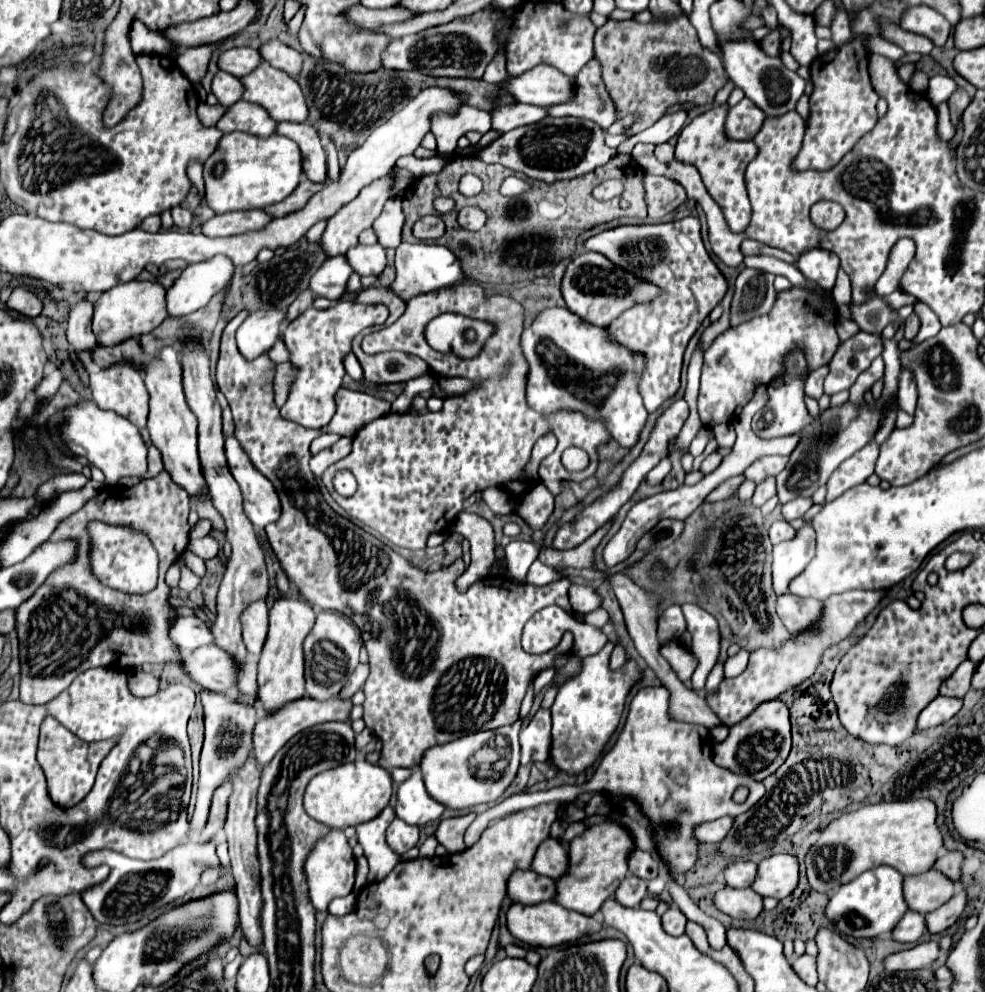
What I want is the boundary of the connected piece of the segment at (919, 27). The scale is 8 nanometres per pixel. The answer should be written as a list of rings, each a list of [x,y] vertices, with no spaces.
[[[926,4],[906,8],[904,14],[900,16],[900,28],[930,38],[934,46],[944,46],[952,30],[948,20],[940,12]]]

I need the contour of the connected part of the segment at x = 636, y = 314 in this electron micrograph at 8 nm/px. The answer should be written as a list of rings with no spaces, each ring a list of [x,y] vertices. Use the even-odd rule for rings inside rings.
[[[686,216],[666,224],[618,226],[588,238],[584,248],[604,254],[618,268],[624,268],[638,280],[646,280],[662,290],[654,300],[634,304],[622,312],[606,328],[612,340],[628,348],[632,354],[644,356],[646,366],[638,382],[638,390],[646,410],[652,414],[680,390],[680,372],[686,344],[704,318],[708,318],[712,308],[722,302],[728,284],[702,244],[701,223],[696,216]],[[642,240],[646,240],[644,246]],[[644,248],[650,252],[650,264],[646,264]]]

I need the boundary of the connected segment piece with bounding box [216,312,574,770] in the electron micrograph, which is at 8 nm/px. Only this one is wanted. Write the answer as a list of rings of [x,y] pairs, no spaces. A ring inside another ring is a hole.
[[[240,312],[224,328],[220,360],[216,368],[216,382],[232,408],[236,422],[236,438],[248,452],[252,464],[274,484],[280,496],[282,516],[274,524],[266,526],[266,536],[282,570],[286,572],[288,580],[298,586],[302,598],[308,600],[308,604],[318,606],[320,610],[334,610],[344,616],[350,616],[350,620],[362,632],[362,640],[370,658],[370,676],[364,684],[364,722],[382,742],[378,764],[386,770],[392,770],[396,766],[416,768],[422,760],[424,750],[432,746],[452,742],[464,734],[472,734],[478,730],[494,730],[516,722],[530,680],[542,670],[554,668],[556,656],[572,650],[572,632],[566,632],[556,650],[550,650],[540,656],[526,654],[520,646],[522,628],[538,610],[552,604],[560,606],[570,616],[574,616],[574,610],[568,602],[570,582],[562,580],[548,586],[534,586],[512,584],[504,576],[492,576],[478,580],[466,592],[460,592],[456,588],[456,580],[466,570],[462,558],[456,558],[448,568],[442,568],[438,572],[422,572],[408,560],[404,560],[400,554],[390,550],[386,544],[382,544],[378,538],[364,532],[348,518],[336,514],[322,500],[316,478],[308,468],[310,442],[324,432],[332,432],[338,436],[354,436],[356,430],[364,428],[368,422],[388,414],[390,402],[364,392],[340,388],[336,394],[338,410],[330,424],[320,430],[306,430],[304,426],[296,426],[296,422],[284,420],[276,408],[274,414],[266,414],[266,408],[272,406],[274,366],[270,364],[268,356],[260,356],[254,362],[246,362],[240,356],[234,332],[246,316],[248,312]],[[400,638],[402,646],[408,644],[408,650],[402,650],[402,662],[398,662],[394,656],[394,648],[398,646]]]

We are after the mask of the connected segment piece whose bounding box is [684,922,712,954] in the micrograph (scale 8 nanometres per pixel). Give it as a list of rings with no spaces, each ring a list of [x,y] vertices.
[[[688,922],[684,934],[696,944],[696,948],[700,948],[700,952],[704,952],[704,954],[710,954],[710,952],[712,952],[712,950],[710,950],[710,944],[708,944],[708,940],[706,940],[706,932],[704,932],[704,928],[702,928],[700,924]]]

